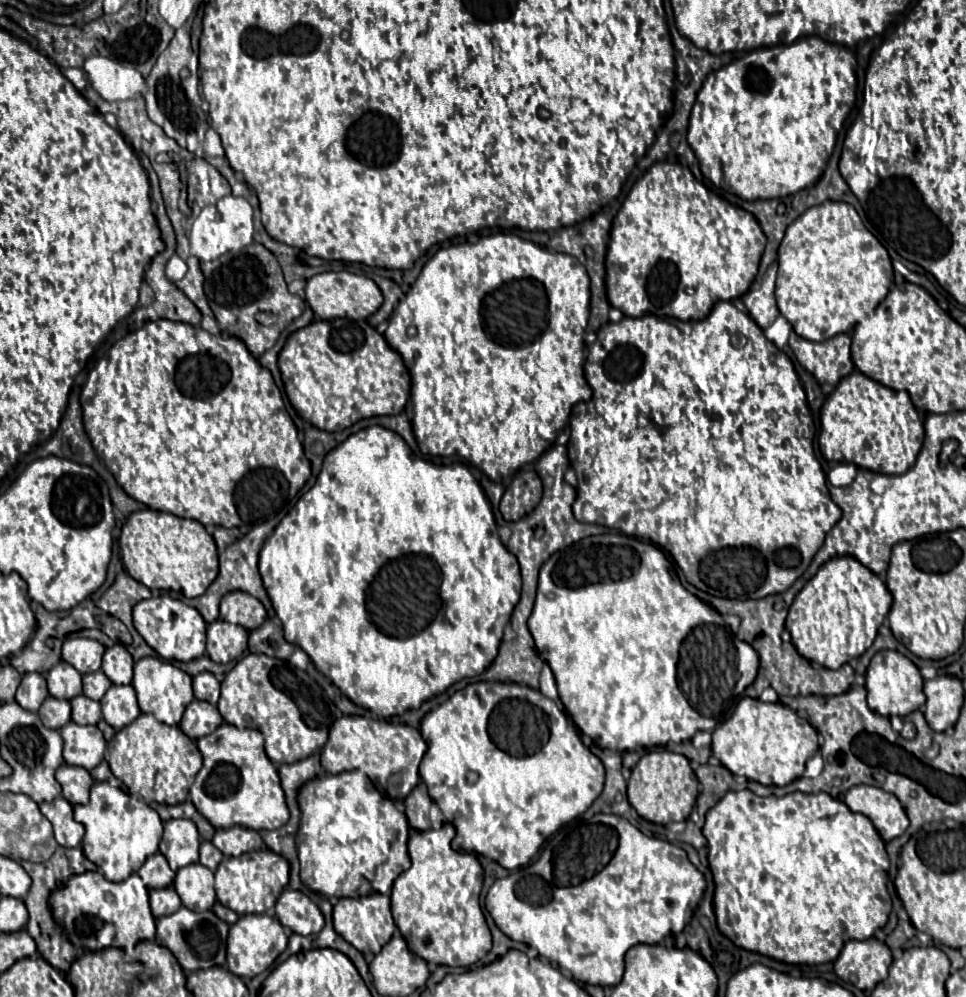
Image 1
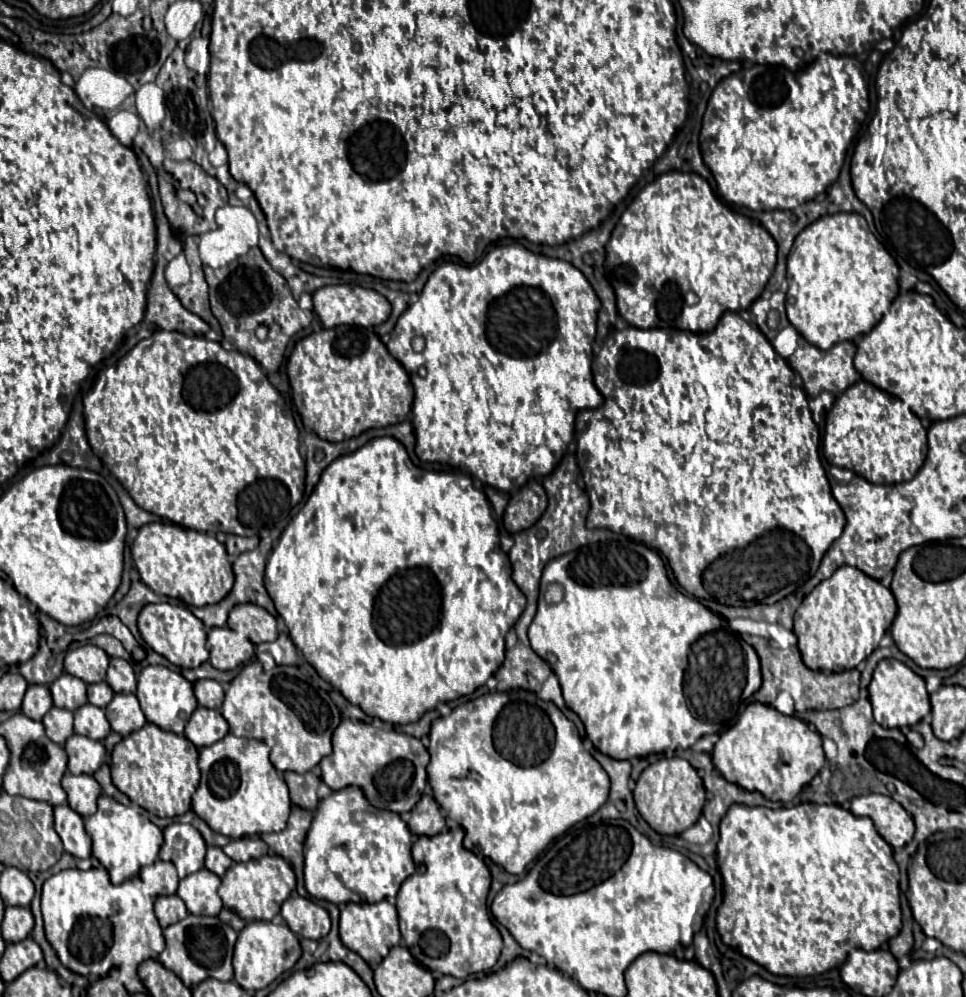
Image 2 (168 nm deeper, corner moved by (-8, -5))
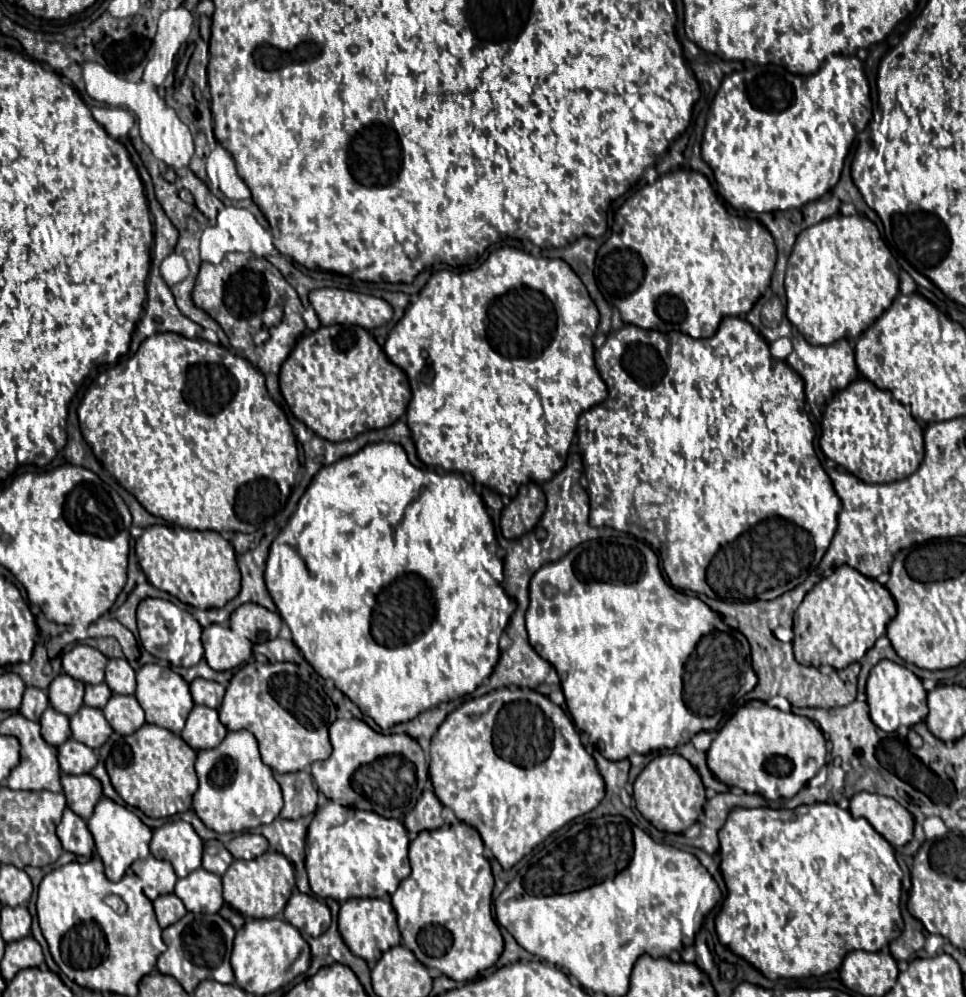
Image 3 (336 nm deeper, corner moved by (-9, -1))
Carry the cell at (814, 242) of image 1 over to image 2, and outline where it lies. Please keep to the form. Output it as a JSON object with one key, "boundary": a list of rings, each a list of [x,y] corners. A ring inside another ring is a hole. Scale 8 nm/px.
{"boundary":[[[834,213],[834,215],[820,217],[818,221],[814,221],[812,225],[808,225],[796,237],[796,241],[792,245],[792,251],[788,255],[788,275],[786,275],[786,281],[788,281],[788,293],[786,293],[786,315],[788,315],[788,321],[792,323],[792,327],[808,343],[812,343],[818,349],[830,349],[832,345],[836,345],[840,341],[856,341],[860,335],[866,335],[868,331],[872,331],[872,327],[882,319],[882,315],[888,311],[888,307],[892,305],[894,297],[898,295],[898,265],[888,255],[888,251],[884,249],[884,245],[870,233],[870,229],[868,229],[868,225],[866,225],[866,221],[864,221],[862,215],[858,215],[858,213]]]}

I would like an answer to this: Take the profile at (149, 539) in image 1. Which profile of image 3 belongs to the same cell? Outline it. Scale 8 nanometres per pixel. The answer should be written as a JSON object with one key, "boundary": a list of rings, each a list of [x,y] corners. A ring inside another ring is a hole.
{"boundary":[[[153,525],[143,531],[135,545],[139,565],[149,583],[197,609],[223,607],[241,589],[241,575],[233,545],[217,531],[189,531]]]}

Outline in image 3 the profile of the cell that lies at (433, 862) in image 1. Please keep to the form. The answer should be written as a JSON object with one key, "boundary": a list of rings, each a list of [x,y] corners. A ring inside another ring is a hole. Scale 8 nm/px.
{"boundary":[[[467,823],[451,825],[451,829],[421,831],[409,845],[409,861],[411,875],[401,881],[391,899],[403,945],[411,949],[423,965],[435,967],[455,981],[471,979],[479,971],[495,965],[503,951],[503,937],[491,915],[493,873],[489,861],[483,855],[483,841],[479,833]]]}

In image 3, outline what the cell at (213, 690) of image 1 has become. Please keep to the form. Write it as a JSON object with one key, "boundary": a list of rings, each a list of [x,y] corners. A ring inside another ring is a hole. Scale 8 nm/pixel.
{"boundary":[[[195,679],[191,683],[191,695],[193,695],[193,701],[197,705],[207,705],[207,707],[213,707],[217,709],[223,701],[223,695],[225,695],[225,687],[215,683],[215,681],[207,681],[207,679]]]}

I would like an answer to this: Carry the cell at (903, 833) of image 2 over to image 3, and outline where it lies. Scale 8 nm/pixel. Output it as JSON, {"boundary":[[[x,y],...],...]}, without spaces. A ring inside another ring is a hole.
{"boundary":[[[861,791],[851,797],[849,811],[853,817],[865,817],[893,847],[903,847],[913,839],[911,813],[891,797]]]}

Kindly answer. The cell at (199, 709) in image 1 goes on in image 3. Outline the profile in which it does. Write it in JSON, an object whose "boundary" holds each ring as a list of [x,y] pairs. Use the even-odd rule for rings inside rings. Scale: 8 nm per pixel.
{"boundary":[[[205,705],[193,707],[193,711],[187,717],[185,729],[181,731],[181,737],[195,751],[217,747],[225,735],[227,735],[227,727],[219,721],[217,709],[211,709]]]}

